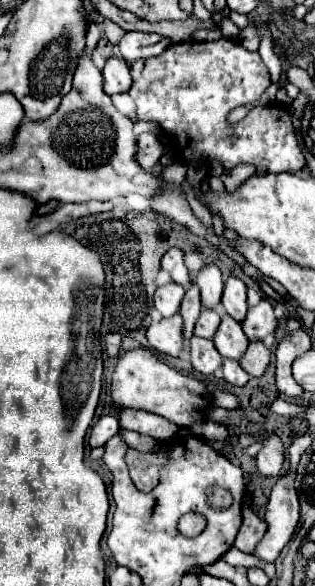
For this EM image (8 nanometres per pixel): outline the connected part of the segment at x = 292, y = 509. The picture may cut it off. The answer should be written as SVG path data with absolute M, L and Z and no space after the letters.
M287 471L271 491L265 521L269 525L265 537L255 549L255 555L265 561L275 561L287 541L293 537L299 523L299 497L295 489L295 473Z

